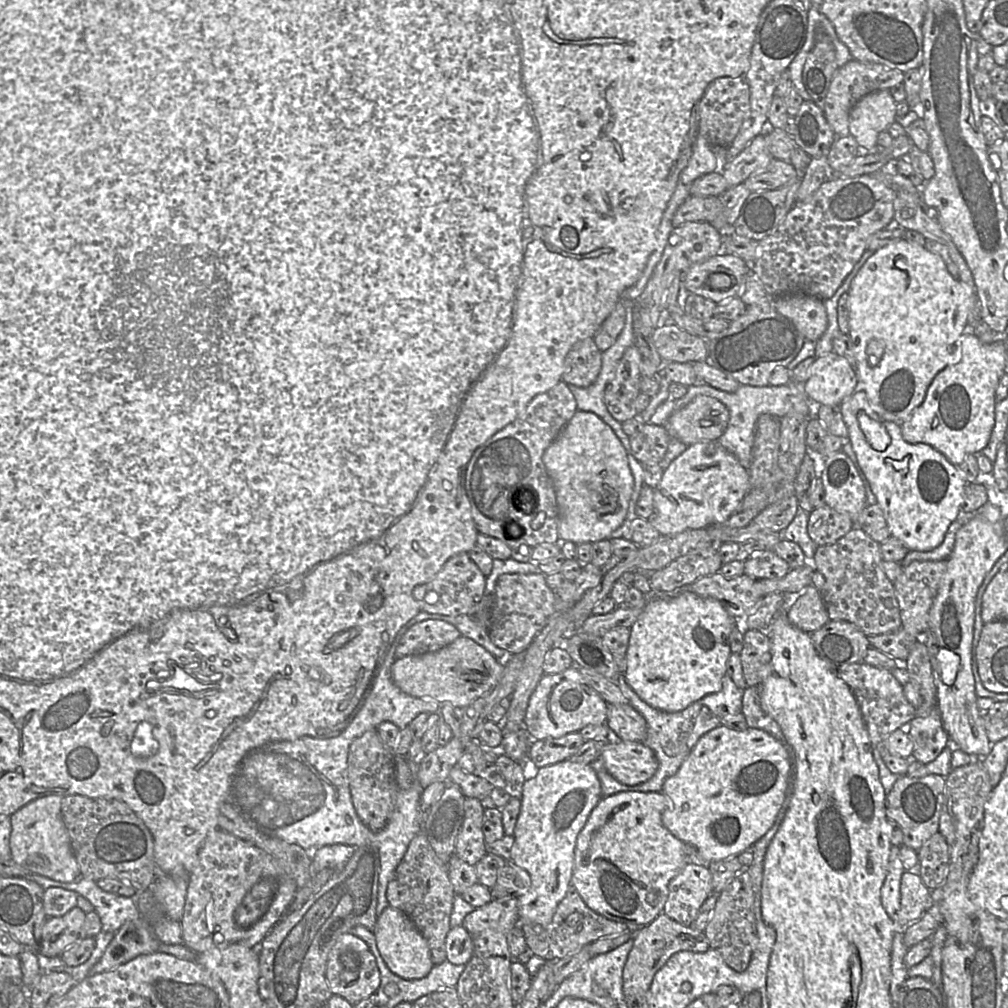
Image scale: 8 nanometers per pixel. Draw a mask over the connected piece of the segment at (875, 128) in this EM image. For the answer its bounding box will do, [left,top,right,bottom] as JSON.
[849,89,896,152]

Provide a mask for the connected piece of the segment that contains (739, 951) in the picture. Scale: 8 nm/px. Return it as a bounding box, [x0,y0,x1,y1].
[704,869,757,972]

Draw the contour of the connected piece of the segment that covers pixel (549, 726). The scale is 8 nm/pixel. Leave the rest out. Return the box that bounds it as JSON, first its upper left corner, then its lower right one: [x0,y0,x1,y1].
[524,665,607,739]

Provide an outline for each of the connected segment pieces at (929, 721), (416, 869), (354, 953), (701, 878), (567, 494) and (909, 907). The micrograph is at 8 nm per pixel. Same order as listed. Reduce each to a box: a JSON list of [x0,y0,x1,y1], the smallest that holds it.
[[907,710,948,764],[386,832,455,966],[326,932,380,1006],[662,861,712,926],[542,410,634,545],[897,861,932,928]]

